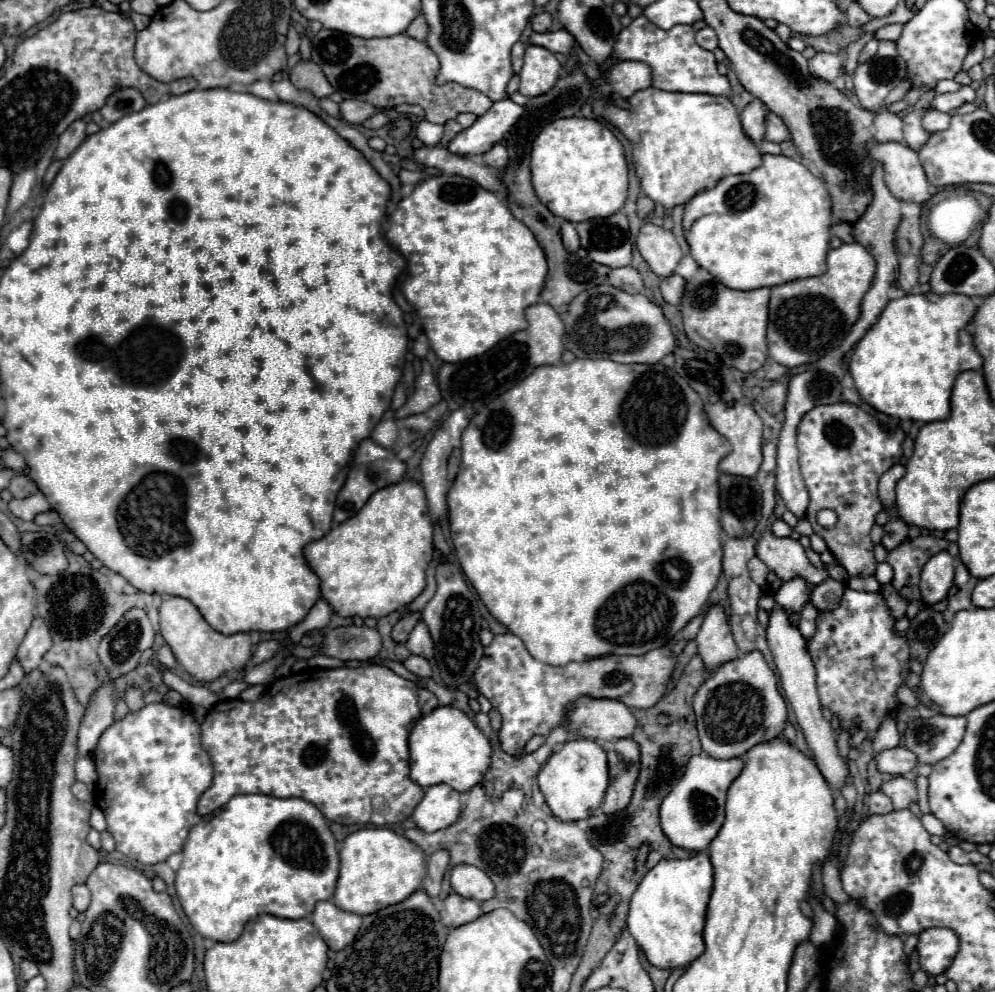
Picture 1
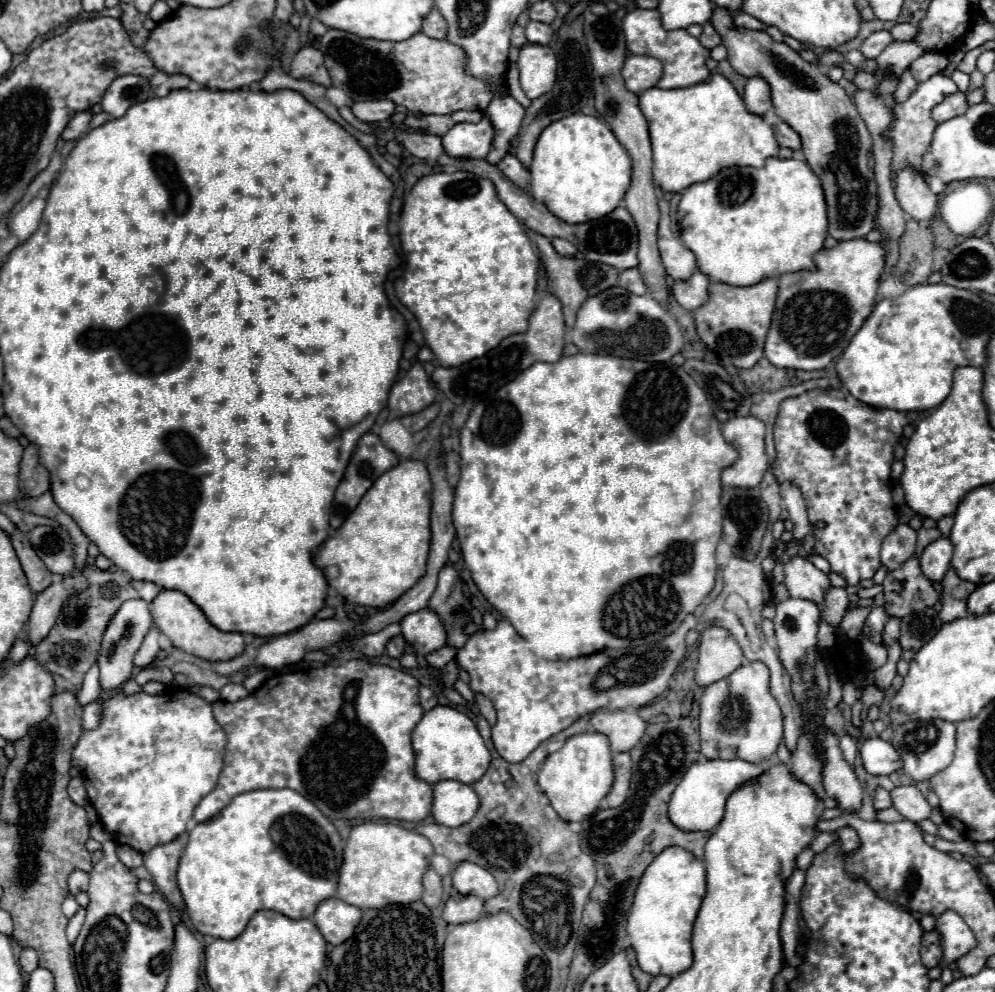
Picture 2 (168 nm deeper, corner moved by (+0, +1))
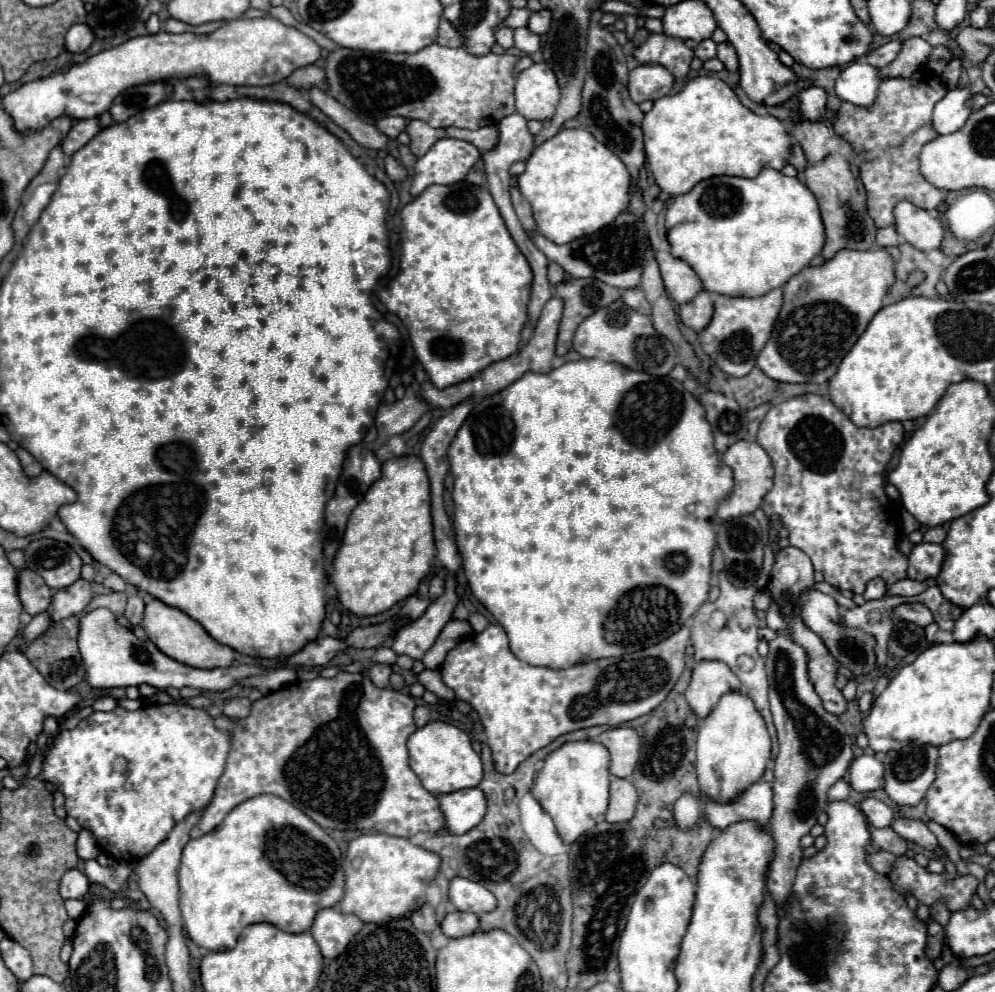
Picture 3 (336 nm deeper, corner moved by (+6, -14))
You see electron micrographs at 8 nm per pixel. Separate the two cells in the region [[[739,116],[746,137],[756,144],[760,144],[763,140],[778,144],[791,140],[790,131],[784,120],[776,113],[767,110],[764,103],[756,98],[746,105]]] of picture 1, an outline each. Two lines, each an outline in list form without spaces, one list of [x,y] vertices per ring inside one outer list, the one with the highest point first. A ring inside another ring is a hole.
[[[756,98],[752,103],[746,105],[742,114],[739,114],[746,137],[756,144],[764,140],[766,114],[767,107]]]
[[[767,110],[765,116],[764,140],[774,141],[774,143],[778,144],[782,143],[782,141],[791,140],[790,131],[784,120],[770,110]]]

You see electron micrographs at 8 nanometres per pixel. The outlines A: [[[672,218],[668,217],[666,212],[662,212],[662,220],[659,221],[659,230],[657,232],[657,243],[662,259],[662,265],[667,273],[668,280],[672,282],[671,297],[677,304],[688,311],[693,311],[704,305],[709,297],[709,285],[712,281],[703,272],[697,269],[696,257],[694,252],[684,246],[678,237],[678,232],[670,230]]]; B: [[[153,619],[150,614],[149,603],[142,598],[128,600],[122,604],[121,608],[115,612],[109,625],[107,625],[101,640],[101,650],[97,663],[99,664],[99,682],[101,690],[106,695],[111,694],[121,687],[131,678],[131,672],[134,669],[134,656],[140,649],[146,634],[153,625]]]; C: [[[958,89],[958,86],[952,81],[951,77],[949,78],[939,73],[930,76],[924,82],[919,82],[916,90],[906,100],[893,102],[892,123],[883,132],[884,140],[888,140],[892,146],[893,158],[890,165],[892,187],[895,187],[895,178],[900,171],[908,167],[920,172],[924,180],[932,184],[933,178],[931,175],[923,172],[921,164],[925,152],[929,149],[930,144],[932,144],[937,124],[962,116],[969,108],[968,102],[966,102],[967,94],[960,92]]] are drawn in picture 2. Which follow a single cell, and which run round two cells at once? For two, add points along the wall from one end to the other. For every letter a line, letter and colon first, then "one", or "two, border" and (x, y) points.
A: two, border (698, 270), (694, 271), (686, 279), (674, 280), (672, 282)
B: one
C: two, border (957, 91), (948, 93), (931, 110), (932, 118), (937, 123)

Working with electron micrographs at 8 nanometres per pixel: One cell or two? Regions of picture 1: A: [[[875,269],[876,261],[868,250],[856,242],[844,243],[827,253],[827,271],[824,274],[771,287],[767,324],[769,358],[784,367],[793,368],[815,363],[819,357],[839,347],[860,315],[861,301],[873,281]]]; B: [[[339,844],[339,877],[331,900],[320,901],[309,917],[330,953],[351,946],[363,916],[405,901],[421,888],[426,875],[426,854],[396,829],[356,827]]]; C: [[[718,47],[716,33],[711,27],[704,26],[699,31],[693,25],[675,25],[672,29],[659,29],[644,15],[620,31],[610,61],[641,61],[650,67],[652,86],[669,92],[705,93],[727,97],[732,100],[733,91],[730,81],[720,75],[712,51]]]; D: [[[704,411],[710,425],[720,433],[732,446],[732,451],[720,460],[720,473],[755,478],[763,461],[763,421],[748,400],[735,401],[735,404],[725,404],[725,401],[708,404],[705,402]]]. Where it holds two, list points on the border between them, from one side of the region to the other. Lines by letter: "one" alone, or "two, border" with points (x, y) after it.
A: one
B: two, border (331, 899), (339, 908), (362, 916)
C: two, border (695, 31), (694, 40), (703, 48), (711, 51)
D: one

